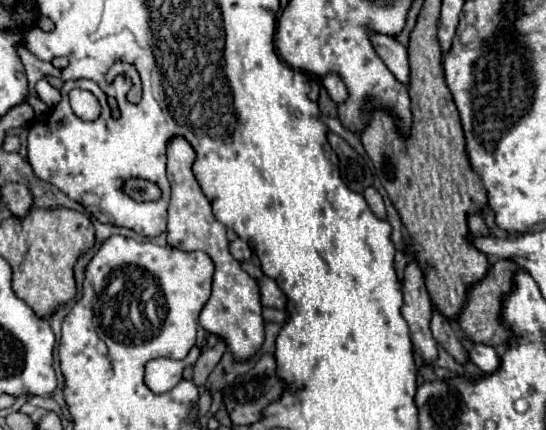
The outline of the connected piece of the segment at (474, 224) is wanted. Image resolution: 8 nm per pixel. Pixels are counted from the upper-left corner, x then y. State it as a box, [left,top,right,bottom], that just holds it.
[467,213,491,236]

